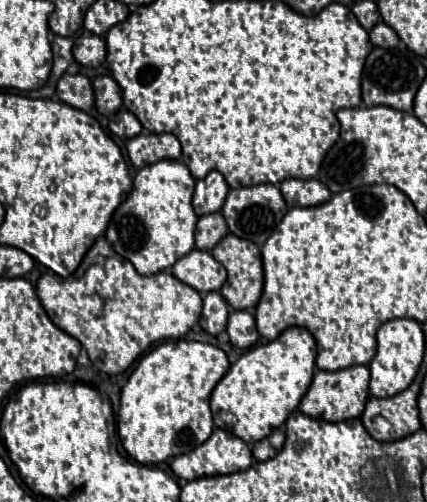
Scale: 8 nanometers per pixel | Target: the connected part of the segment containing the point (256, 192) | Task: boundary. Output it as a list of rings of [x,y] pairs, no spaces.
[[[258,184],[258,186],[248,186],[248,188],[238,188],[230,190],[228,198],[224,202],[222,214],[226,218],[226,224],[232,234],[244,236],[246,240],[254,242],[256,246],[262,246],[266,238],[276,230],[278,222],[284,218],[288,206],[280,194],[280,190],[274,184]]]

